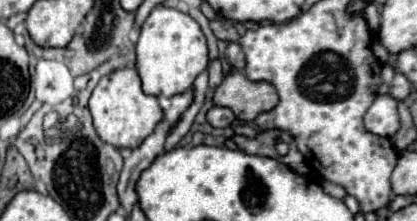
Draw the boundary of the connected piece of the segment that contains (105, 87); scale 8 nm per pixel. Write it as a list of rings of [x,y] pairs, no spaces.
[[[121,68],[107,74],[93,90],[89,110],[99,138],[103,138],[103,142],[107,144],[113,144],[115,148],[137,148],[147,136],[153,134],[155,126],[163,120],[159,100],[155,96],[147,96],[141,90],[137,68]]]

